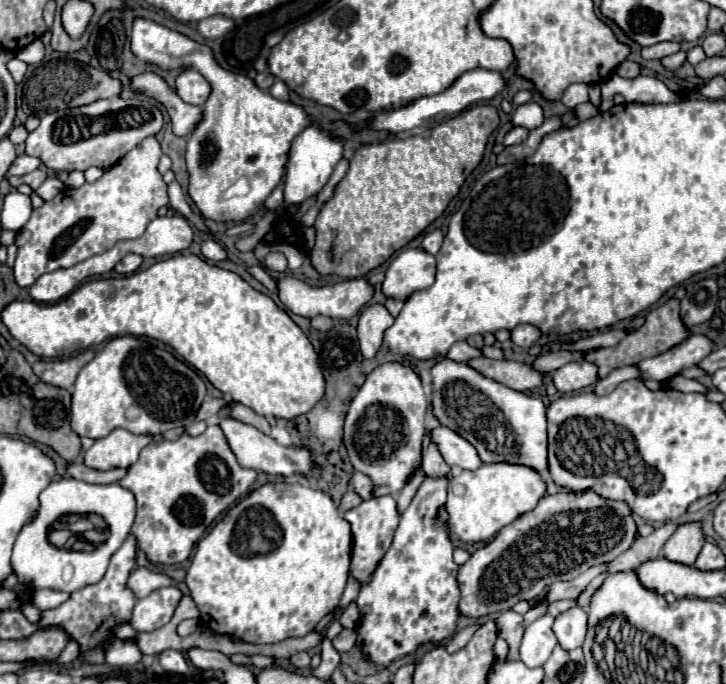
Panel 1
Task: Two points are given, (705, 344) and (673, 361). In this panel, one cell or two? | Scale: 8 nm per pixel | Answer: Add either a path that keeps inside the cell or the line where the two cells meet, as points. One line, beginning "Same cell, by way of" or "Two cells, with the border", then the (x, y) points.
Same cell, by way of (685, 348)

